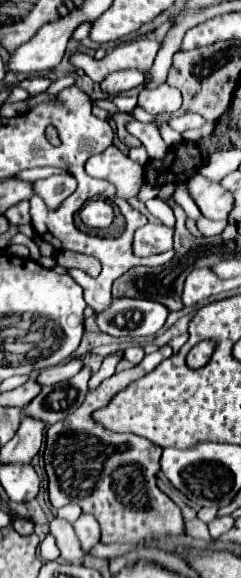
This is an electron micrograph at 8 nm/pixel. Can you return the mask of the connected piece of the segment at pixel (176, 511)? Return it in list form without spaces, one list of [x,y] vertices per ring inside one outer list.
[[[169,345],[145,355],[137,367],[115,373],[95,391],[89,391],[83,405],[75,413],[47,429],[43,457],[49,477],[49,503],[53,507],[77,503],[83,513],[95,515],[101,525],[103,543],[139,543],[145,537],[183,533],[181,509],[157,487],[155,473],[151,473],[151,469],[161,469],[159,459],[163,449],[143,437],[109,431],[91,419],[93,411],[106,406],[115,394],[151,373],[163,359],[171,355],[173,351]]]

